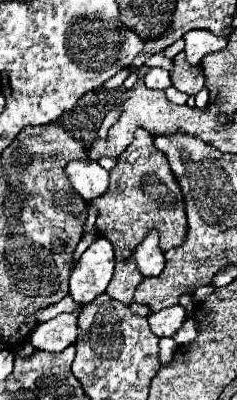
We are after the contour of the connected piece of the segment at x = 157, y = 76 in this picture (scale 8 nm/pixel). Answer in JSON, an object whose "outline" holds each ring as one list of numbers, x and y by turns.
{"outline":[[150,69,144,77,144,83,148,89,168,89,172,85,166,69]]}

